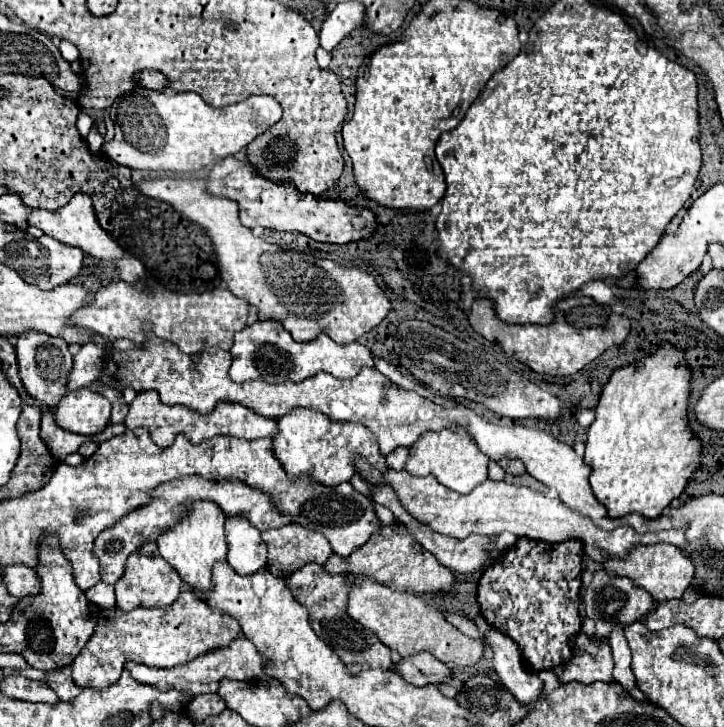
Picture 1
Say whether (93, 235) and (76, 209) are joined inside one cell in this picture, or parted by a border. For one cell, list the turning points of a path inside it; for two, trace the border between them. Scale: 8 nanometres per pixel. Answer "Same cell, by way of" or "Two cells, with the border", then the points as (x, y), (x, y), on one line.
Same cell, by way of (83, 223)

